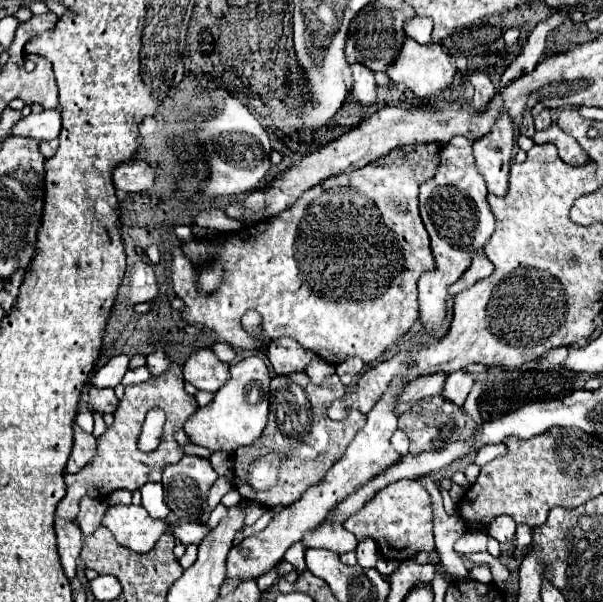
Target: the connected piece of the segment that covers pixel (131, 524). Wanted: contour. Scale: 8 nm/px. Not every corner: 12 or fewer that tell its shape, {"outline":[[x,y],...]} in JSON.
{"outline":[[111,506],[103,516],[119,544],[149,552],[173,520],[143,506]]}

